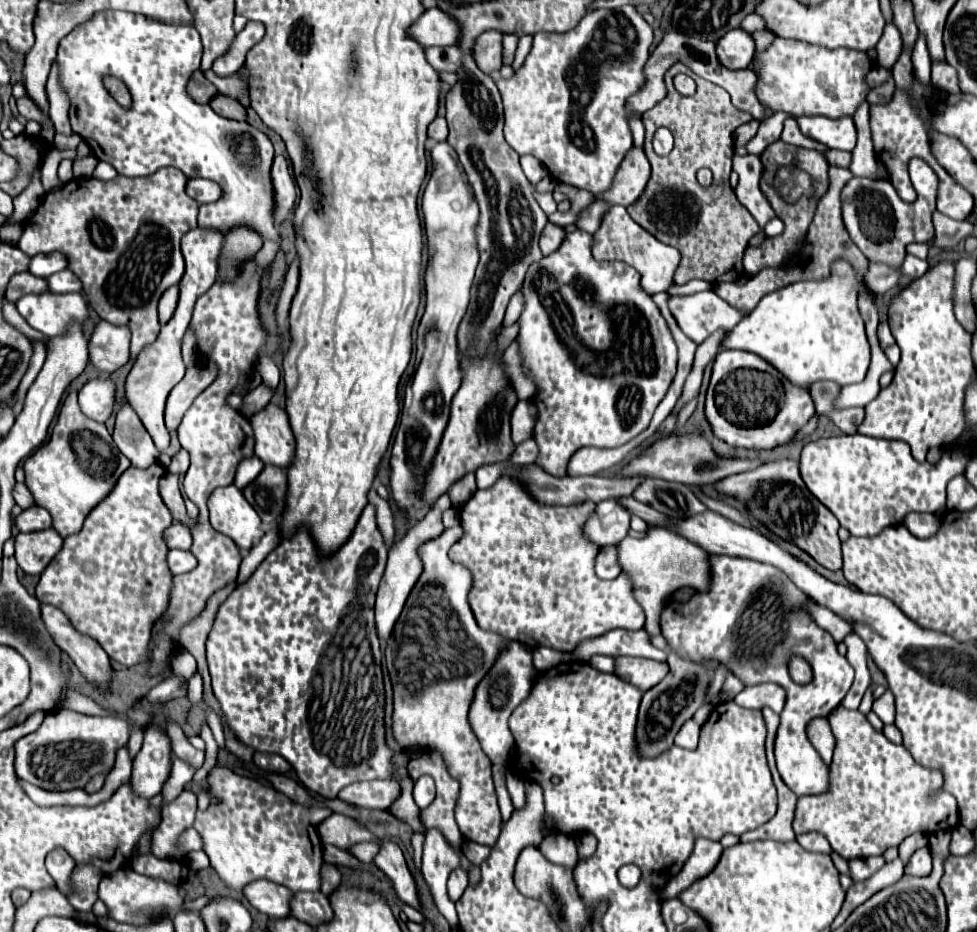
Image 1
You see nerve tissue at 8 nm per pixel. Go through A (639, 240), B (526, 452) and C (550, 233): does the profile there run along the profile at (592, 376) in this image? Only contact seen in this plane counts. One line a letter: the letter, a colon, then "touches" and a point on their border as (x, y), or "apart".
A: touches (619, 261)
B: touches (537, 449)
C: touches (558, 247)

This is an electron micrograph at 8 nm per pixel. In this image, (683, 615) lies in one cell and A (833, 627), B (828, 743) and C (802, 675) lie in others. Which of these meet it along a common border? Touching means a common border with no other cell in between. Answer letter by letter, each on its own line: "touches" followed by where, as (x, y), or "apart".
A: touches (818, 624)
B: touches (811, 742)
C: touches (807, 663)

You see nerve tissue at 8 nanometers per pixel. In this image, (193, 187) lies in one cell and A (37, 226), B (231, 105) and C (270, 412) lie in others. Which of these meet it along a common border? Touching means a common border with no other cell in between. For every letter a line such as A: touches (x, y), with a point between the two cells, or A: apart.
A: touches (188, 194)
B: apart
C: apart

